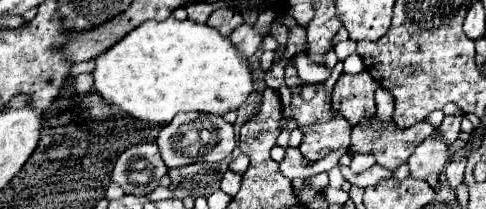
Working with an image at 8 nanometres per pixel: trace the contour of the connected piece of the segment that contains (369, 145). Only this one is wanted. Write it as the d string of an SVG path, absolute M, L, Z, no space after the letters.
M377 116L373 120L365 120L353 128L351 134L351 150L353 154L373 154L377 164L397 170L405 164L419 142L423 142L433 132L429 122L419 122L411 128L399 130L389 128L387 122L381 122Z

